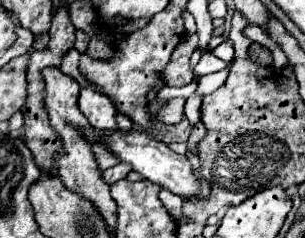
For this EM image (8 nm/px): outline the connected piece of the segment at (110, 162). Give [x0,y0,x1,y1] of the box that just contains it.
[93,143,119,171]

